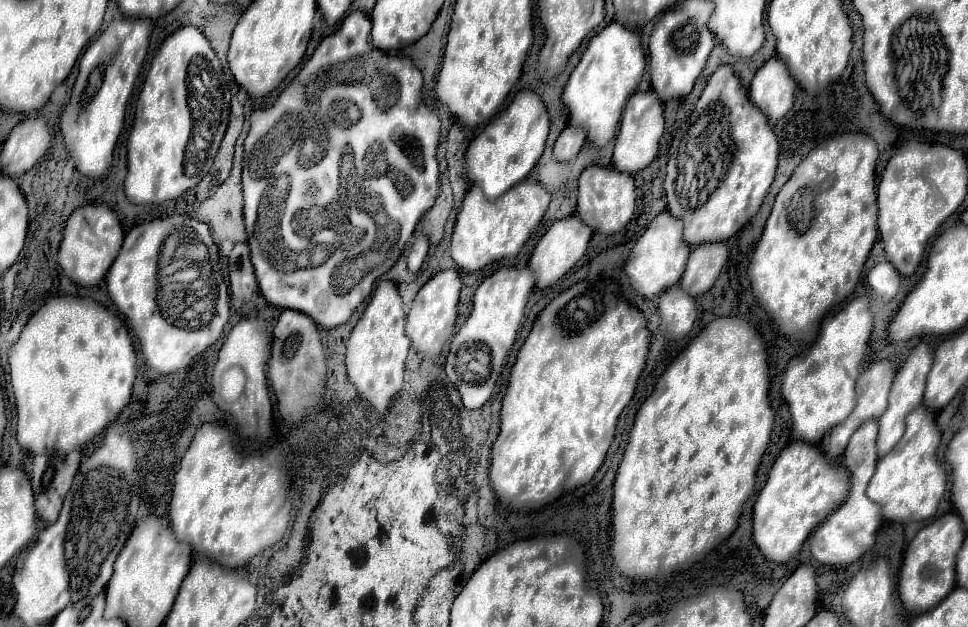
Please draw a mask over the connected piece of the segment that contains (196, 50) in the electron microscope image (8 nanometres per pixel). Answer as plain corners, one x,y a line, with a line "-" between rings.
181,27
173,35
169,35
159,47
157,55
151,61
153,75
149,81
149,71
143,81
143,89
137,99
137,111
133,129
127,141
127,177
123,183
125,195
131,203
163,203
169,199
181,197
187,189
195,187
201,177
185,177
183,173
183,157
185,145
191,133
191,113
185,99
185,83
187,65
195,55
203,55
211,61
209,51
211,45
205,35
197,27

